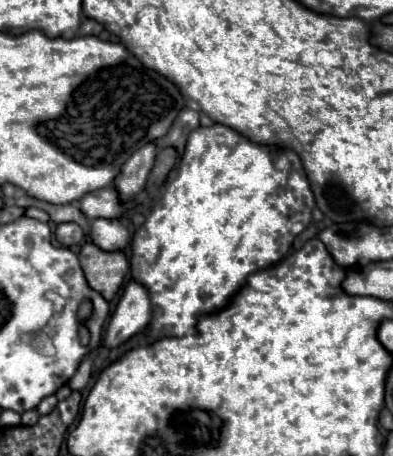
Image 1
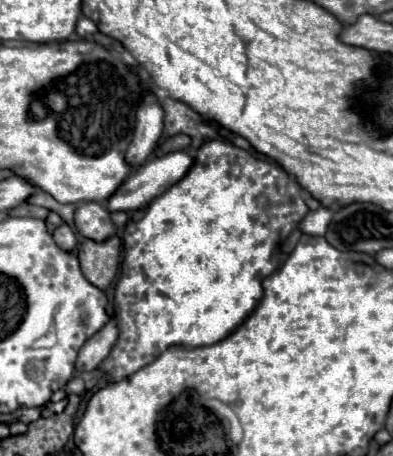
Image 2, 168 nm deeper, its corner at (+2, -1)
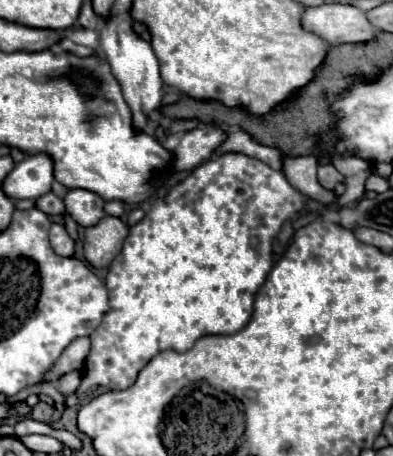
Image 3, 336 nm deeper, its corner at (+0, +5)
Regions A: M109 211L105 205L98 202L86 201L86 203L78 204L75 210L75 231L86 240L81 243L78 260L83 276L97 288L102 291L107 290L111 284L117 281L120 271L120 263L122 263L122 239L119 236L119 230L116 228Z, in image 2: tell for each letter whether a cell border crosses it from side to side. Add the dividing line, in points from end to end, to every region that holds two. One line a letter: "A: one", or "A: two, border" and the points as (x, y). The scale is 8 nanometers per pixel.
A: two, border (118, 234), (116, 233), (102, 241), (86, 239)

